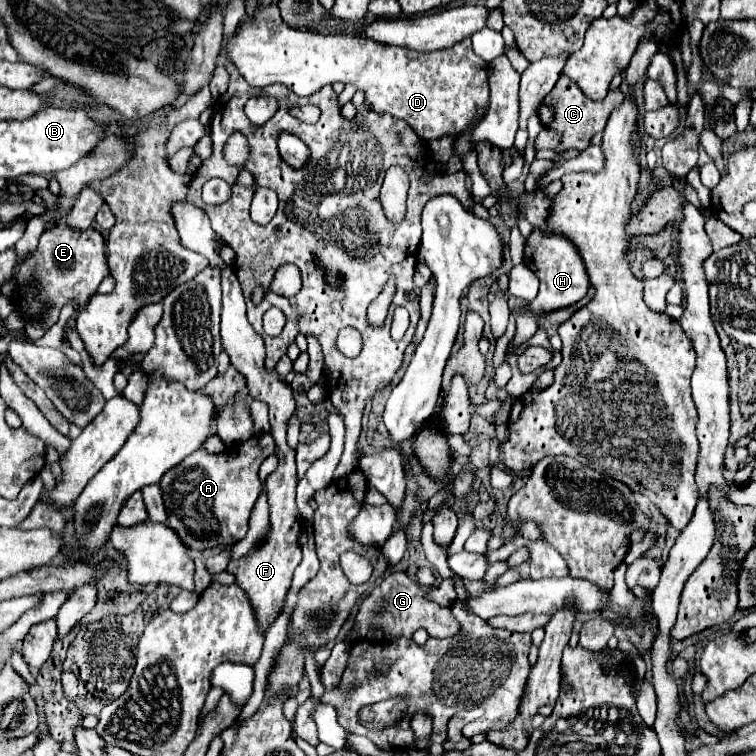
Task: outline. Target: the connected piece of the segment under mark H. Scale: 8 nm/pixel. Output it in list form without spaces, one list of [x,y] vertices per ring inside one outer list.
[[[535,228],[533,234],[527,238],[525,244],[525,254],[529,260],[529,268],[537,274],[541,286],[539,286],[539,294],[537,298],[531,302],[535,312],[551,312],[557,308],[565,308],[571,306],[575,302],[579,302],[587,290],[589,290],[589,278],[585,272],[585,266],[575,250],[575,246],[561,238],[561,236],[541,236],[541,232]]]

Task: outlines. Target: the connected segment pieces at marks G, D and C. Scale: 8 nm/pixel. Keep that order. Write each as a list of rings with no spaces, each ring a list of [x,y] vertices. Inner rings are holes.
[[[391,572],[383,578],[381,584],[373,588],[373,592],[361,602],[357,618],[355,618],[355,632],[351,636],[351,642],[355,640],[367,640],[369,632],[379,628],[385,634],[385,640],[397,640],[397,638],[411,638],[415,630],[425,628],[429,636],[435,638],[449,638],[459,632],[459,624],[451,616],[449,608],[439,606],[437,602],[427,602],[423,598],[425,586],[411,580],[405,572]]]
[[[269,4],[265,8],[255,10],[255,20],[243,24],[237,34],[231,34],[227,42],[227,58],[237,66],[241,76],[251,86],[269,86],[273,82],[287,84],[297,96],[309,96],[331,80],[339,80],[343,84],[353,84],[357,90],[365,92],[367,108],[379,114],[391,114],[393,118],[405,120],[421,140],[453,136],[465,130],[479,114],[489,112],[489,86],[487,86],[487,62],[479,58],[471,50],[471,40],[463,40],[447,50],[435,52],[415,52],[403,46],[387,46],[379,44],[371,38],[349,36],[349,34],[313,34],[293,30],[283,24],[279,16],[279,8]]]
[[[561,76],[561,78],[557,80],[555,88],[553,88],[553,90],[547,94],[547,98],[543,100],[543,104],[541,104],[541,108],[539,108],[539,118],[541,118],[541,122],[543,122],[545,126],[549,126],[549,128],[553,128],[553,130],[557,130],[557,132],[563,134],[563,142],[561,142],[561,146],[557,148],[557,152],[567,150],[567,148],[579,148],[579,150],[583,150],[583,148],[589,146],[591,138],[593,138],[599,130],[603,132],[603,128],[607,126],[607,120],[609,120],[613,108],[615,108],[617,104],[621,104],[623,100],[625,100],[625,94],[623,94],[621,90],[615,90],[615,92],[609,92],[605,100],[593,102],[591,98],[587,98],[587,96],[579,90],[579,86],[577,86],[575,82],[571,82],[569,78]]]

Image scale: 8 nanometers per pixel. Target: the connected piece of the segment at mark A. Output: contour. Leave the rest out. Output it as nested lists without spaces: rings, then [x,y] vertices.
[[[264,433],[259,437],[251,437],[247,442],[225,450],[225,454],[209,454],[205,448],[193,452],[187,456],[179,466],[163,474],[163,480],[159,482],[161,492],[163,492],[163,502],[167,510],[167,526],[173,528],[193,550],[205,550],[213,546],[225,546],[231,542],[241,540],[247,534],[247,522],[249,514],[259,498],[259,466],[261,462],[269,456],[275,454],[275,440],[269,433]]]

